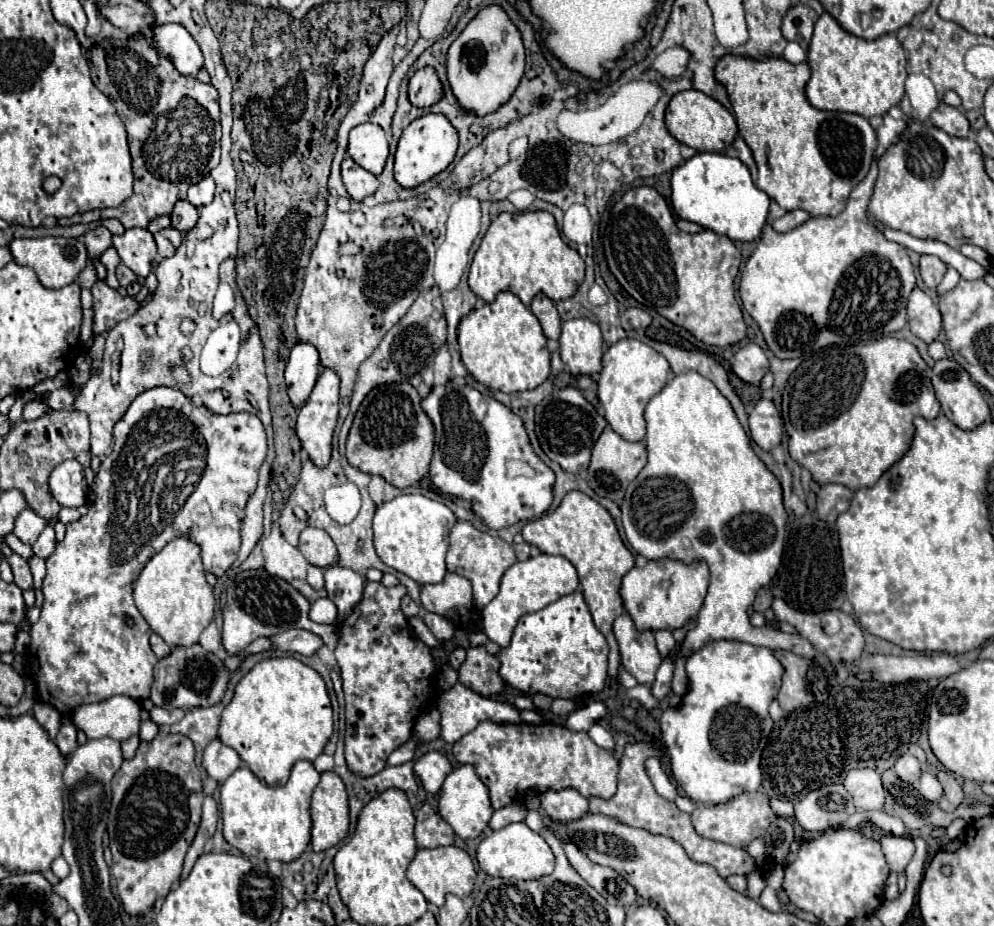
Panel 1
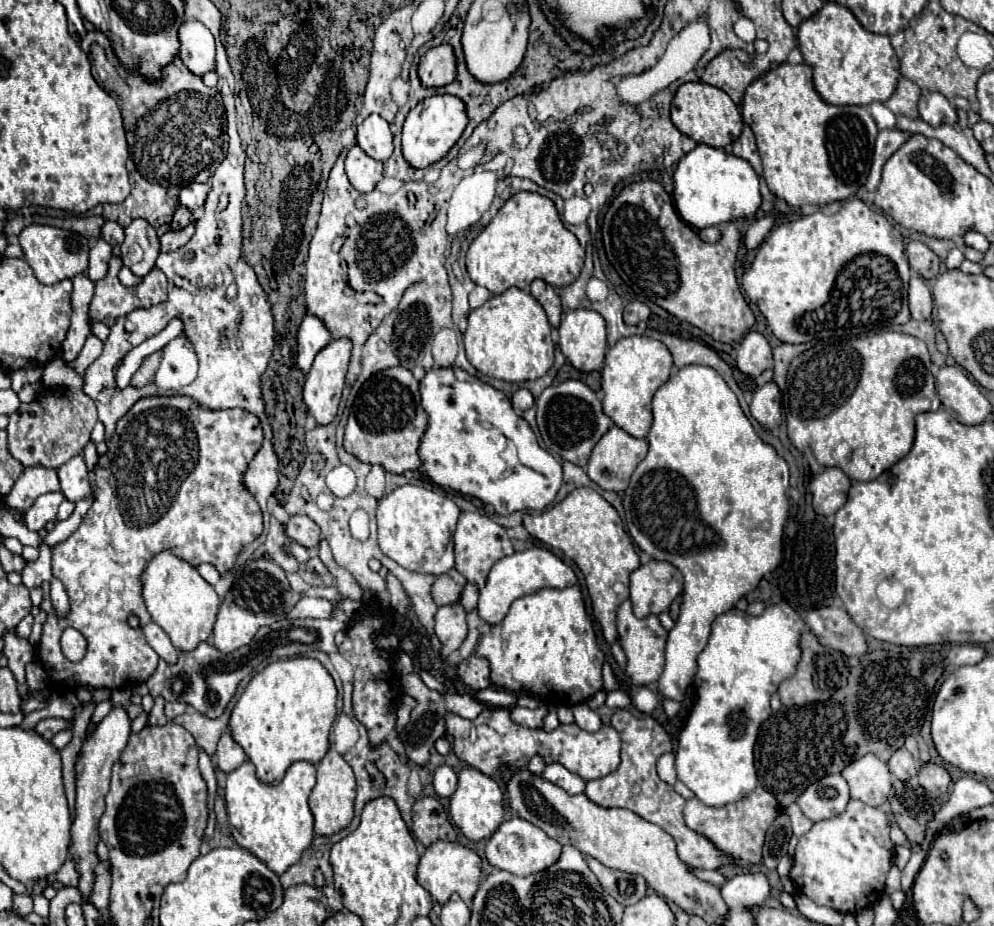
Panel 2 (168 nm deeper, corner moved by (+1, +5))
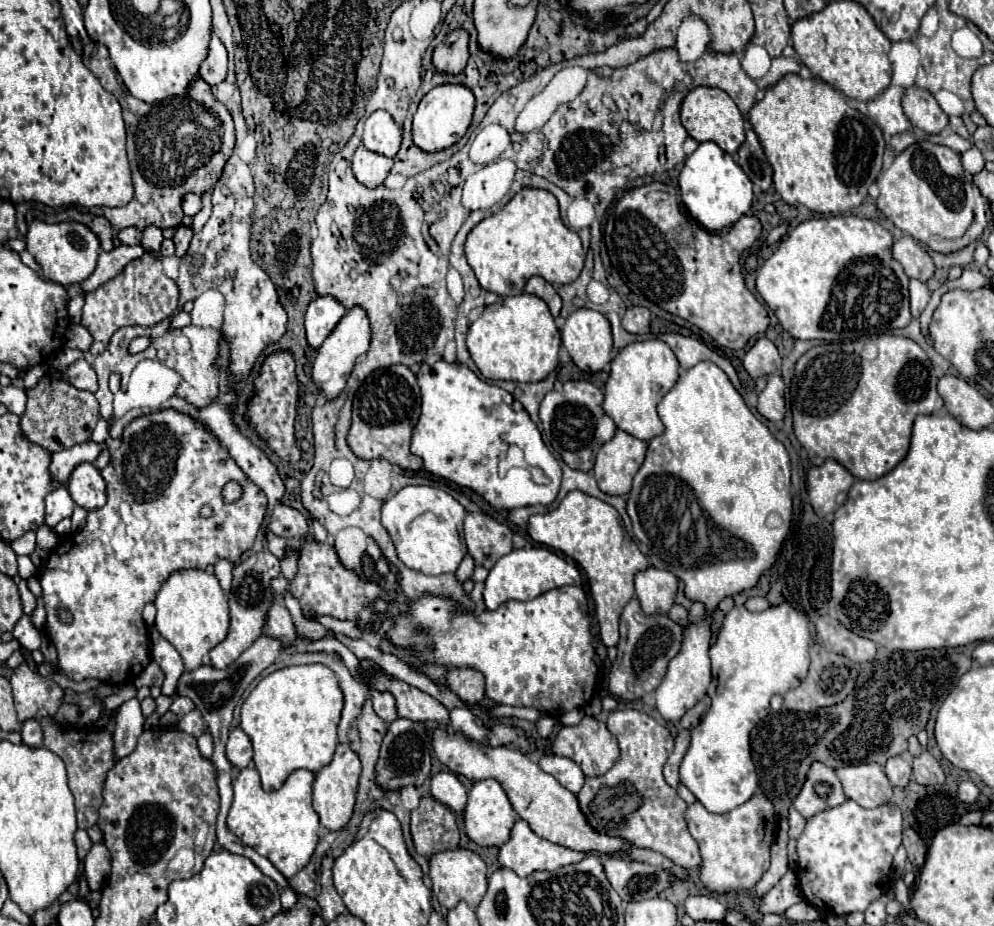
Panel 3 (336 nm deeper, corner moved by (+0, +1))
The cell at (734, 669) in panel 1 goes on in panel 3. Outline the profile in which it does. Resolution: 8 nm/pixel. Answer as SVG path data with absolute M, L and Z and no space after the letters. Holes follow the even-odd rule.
M786 602L770 606L764 612L748 612L744 606L740 606L732 608L724 616L724 622L716 634L716 642L708 650L714 674L708 686L712 704L704 720L692 730L690 748L680 764L680 782L698 798L698 802L702 802L708 812L724 814L752 798L758 786L758 776L750 754L750 730L770 714L770 698L774 694L786 694L806 678L810 666L808 644L808 620Z

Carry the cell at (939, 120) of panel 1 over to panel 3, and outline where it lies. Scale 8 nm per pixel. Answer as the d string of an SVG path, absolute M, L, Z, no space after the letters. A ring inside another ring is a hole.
M918 86L908 88L902 106L910 122L926 134L940 134L948 126L948 116L942 112L940 104L928 90Z

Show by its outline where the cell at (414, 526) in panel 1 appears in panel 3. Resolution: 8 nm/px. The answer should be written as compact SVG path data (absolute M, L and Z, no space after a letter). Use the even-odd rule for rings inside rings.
M406 486L382 506L382 526L388 530L398 558L406 568L422 574L456 572L466 556L460 530L466 510L446 490L434 486Z

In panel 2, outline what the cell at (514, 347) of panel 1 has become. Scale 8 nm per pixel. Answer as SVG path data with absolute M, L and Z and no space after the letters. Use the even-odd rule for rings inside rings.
M519 288L489 298L483 306L471 310L465 330L465 352L469 362L483 372L505 382L525 382L545 376L555 362L555 344L551 340L551 324L543 306Z

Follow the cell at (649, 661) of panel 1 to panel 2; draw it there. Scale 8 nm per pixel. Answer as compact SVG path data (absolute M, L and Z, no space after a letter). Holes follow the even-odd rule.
M625 600L617 612L617 628L619 628L619 644L627 656L625 672L631 684L647 686L655 682L663 672L663 652L665 652L665 642L667 642L667 630L661 626L659 618L655 614L641 618L641 620L635 618L631 610L631 600Z

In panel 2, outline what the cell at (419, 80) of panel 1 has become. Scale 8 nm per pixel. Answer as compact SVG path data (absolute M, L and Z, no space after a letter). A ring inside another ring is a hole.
M449 44L429 48L419 62L419 78L425 86L445 86L457 76L457 58Z

